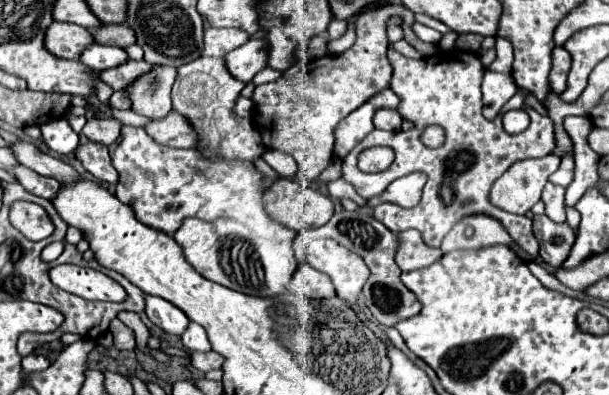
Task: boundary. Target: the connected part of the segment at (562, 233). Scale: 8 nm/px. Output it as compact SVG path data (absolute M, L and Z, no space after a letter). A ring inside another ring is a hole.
M534 215L534 235L540 243L540 257L552 267L560 267L576 239L574 229L564 223L554 223L546 215Z

